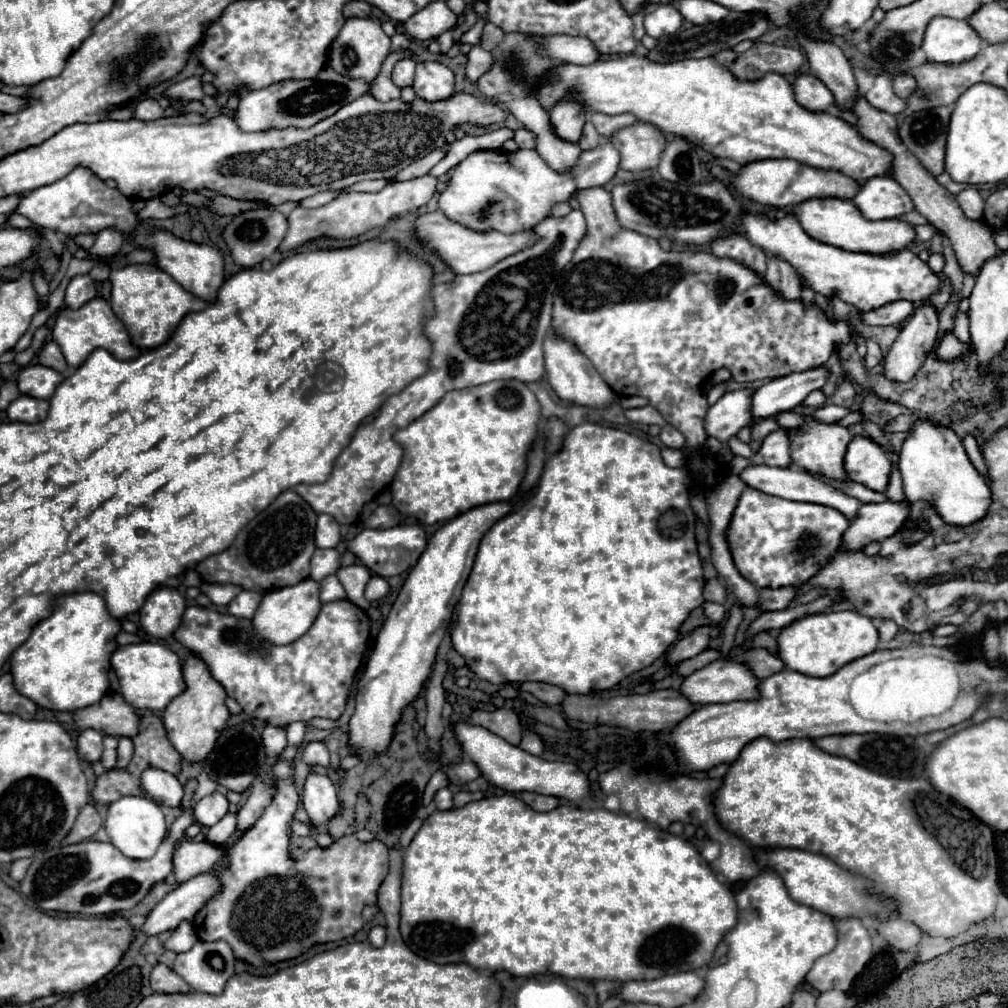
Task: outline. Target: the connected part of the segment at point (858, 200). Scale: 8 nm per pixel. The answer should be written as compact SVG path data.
M891 176L867 180L851 202L863 212L867 220L899 218L913 210L911 196Z

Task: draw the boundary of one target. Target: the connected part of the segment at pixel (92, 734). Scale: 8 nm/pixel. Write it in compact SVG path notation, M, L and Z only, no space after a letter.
M83 730L77 738L77 752L89 764L99 762L103 752L103 734L97 730Z

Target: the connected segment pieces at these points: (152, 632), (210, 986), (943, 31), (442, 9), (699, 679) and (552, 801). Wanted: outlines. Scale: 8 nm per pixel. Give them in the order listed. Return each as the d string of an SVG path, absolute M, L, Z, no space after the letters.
M157 586L139 610L141 626L149 636L167 638L177 630L183 610L185 598L177 588Z
M197 940L189 952L181 952L175 958L173 970L195 992L221 994L227 980L235 974L235 956L229 944Z
M933 18L925 30L921 50L929 62L961 64L977 56L983 40L967 20Z
M431 2L405 22L405 30L417 40L431 40L441 36L455 24L457 14L453 14L445 2Z
M717 660L683 678L679 692L695 706L751 700L759 696L759 680L743 664Z
M523 792L521 800L527 802L537 812L549 812L549 810L557 808L557 804L559 804L559 800L555 796L541 796L535 792Z

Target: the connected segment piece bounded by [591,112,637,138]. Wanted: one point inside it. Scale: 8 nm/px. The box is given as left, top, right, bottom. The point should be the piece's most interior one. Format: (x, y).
(606, 125)

